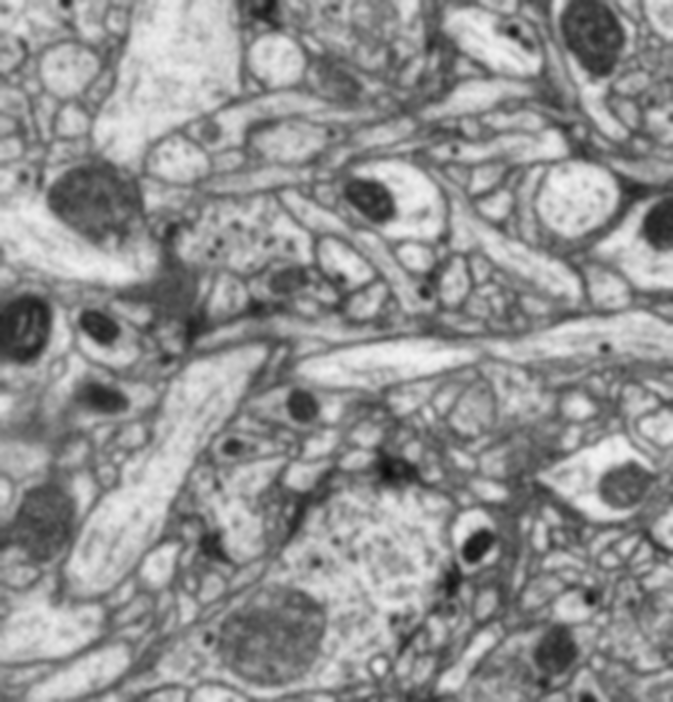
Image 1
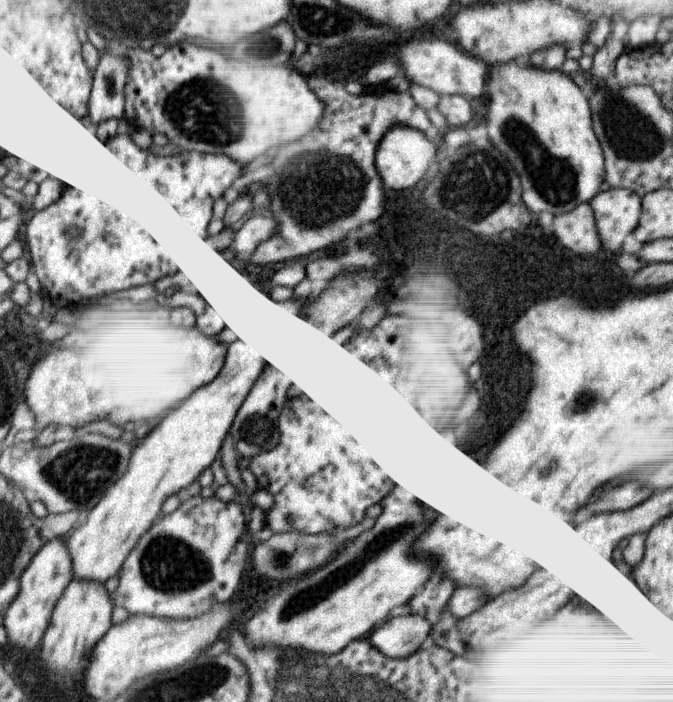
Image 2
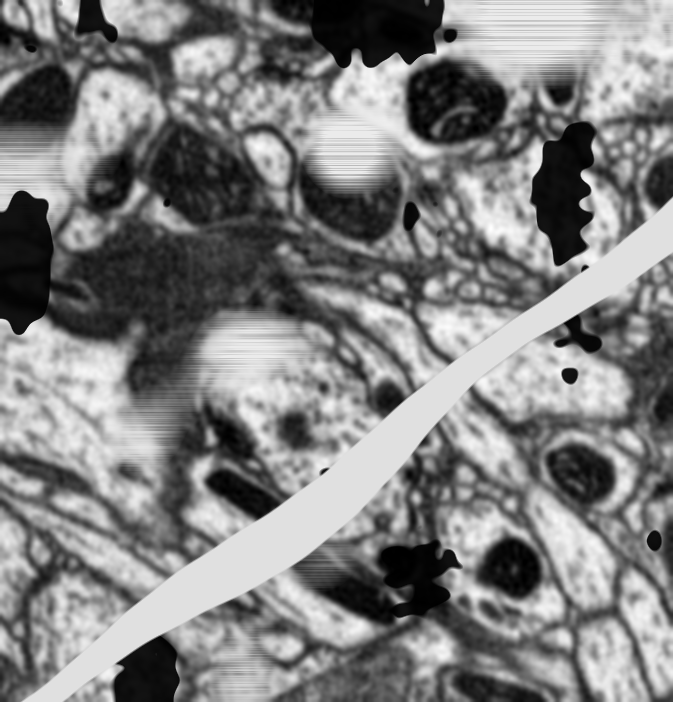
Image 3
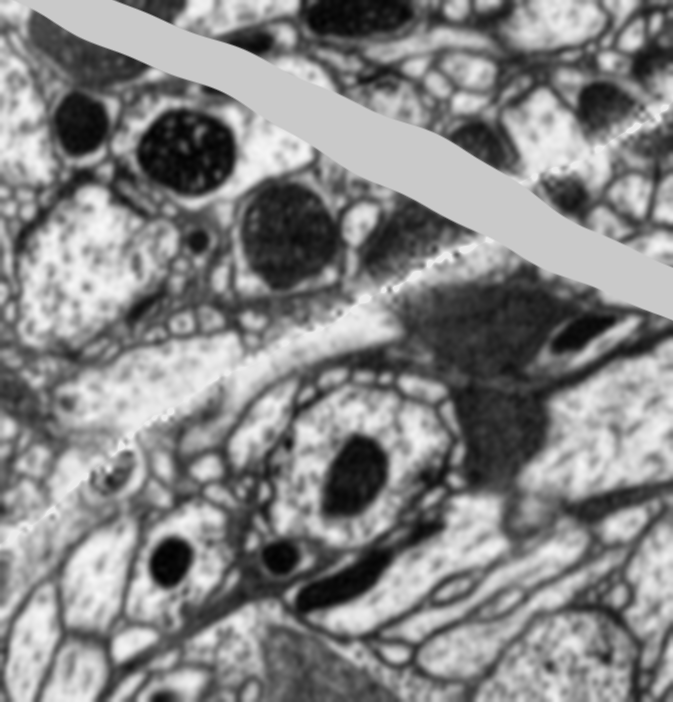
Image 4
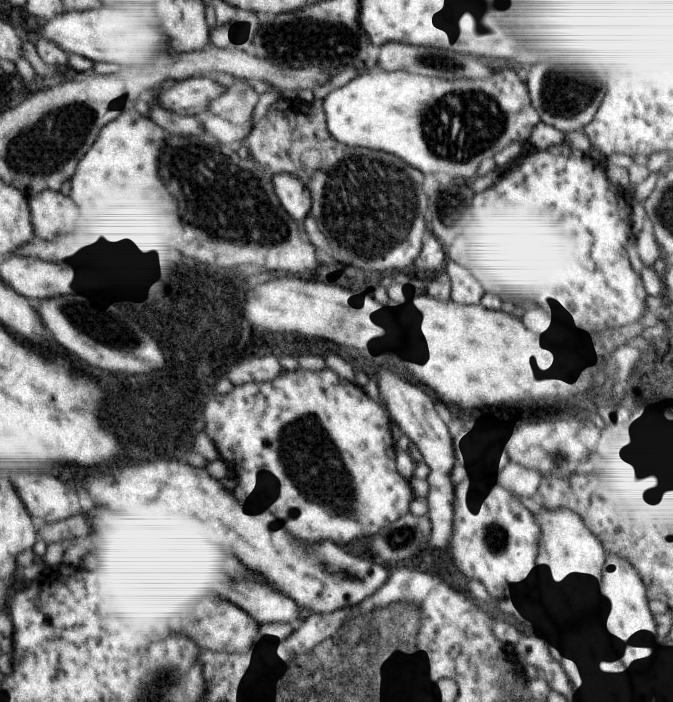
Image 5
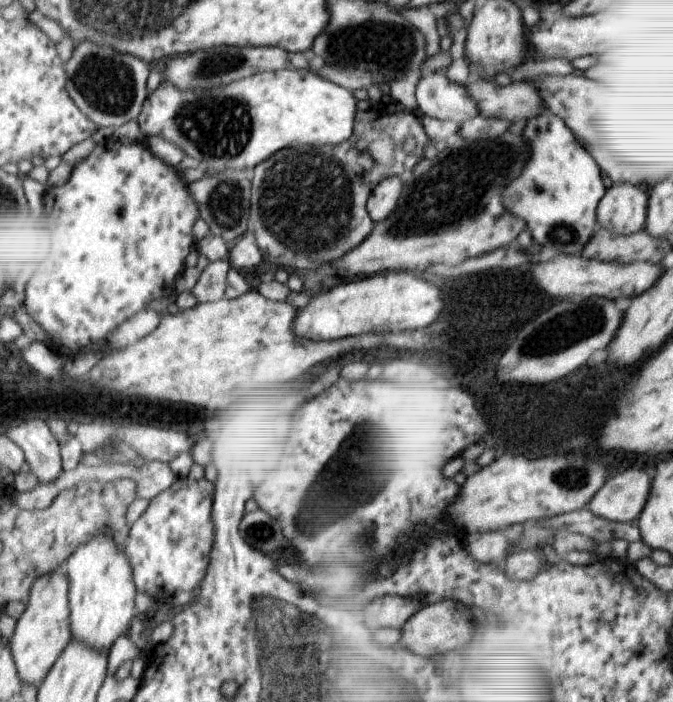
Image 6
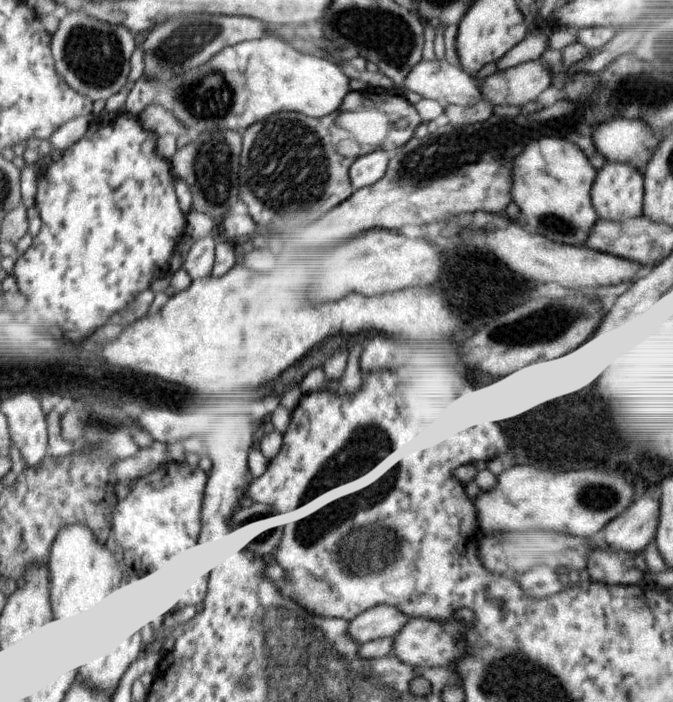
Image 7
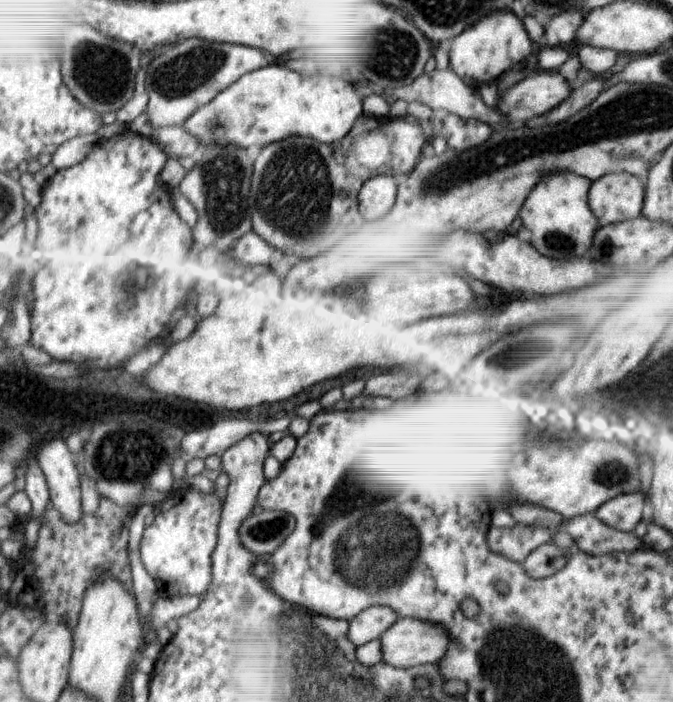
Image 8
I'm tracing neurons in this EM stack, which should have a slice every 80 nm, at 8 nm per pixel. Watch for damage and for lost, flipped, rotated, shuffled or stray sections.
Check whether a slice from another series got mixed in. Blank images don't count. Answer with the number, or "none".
1

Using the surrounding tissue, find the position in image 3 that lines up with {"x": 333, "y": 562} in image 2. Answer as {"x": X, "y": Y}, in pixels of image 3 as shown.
{"x": 339, "y": 565}

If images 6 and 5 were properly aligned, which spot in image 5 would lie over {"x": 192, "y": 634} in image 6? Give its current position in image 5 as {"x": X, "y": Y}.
{"x": 480, "y": 634}

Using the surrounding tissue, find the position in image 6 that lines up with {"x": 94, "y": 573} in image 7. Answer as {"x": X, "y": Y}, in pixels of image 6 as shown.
{"x": 107, "y": 596}

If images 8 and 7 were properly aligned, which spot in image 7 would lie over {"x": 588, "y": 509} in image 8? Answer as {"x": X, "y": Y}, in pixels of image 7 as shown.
{"x": 592, "y": 530}

